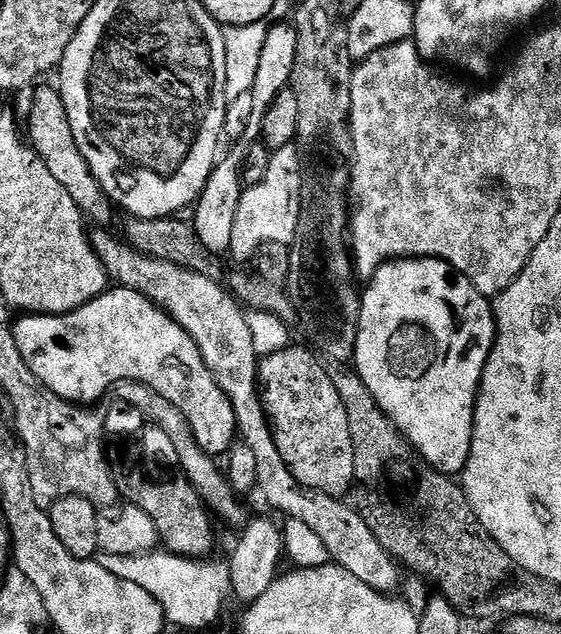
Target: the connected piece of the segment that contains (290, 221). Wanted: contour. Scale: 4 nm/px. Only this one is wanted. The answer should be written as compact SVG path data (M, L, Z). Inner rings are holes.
M294 146L276 150L271 156L271 164L263 175L260 183L255 183L244 190L237 216L239 223L233 221L235 231L239 231L239 239L235 239L235 250L239 255L254 256L259 247L265 242L265 237L283 237L287 234L294 236L297 231L297 204L301 199L299 191L299 155ZM247 235L255 235L255 239L247 239Z

